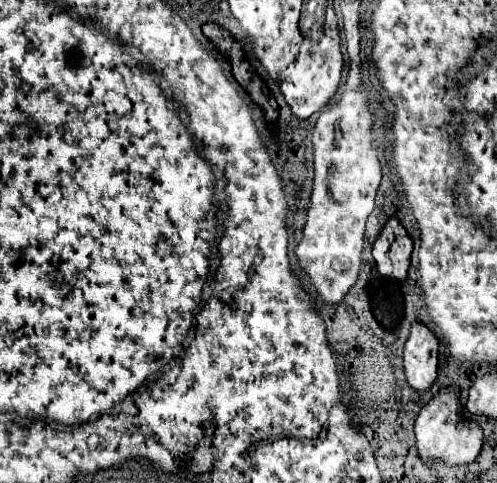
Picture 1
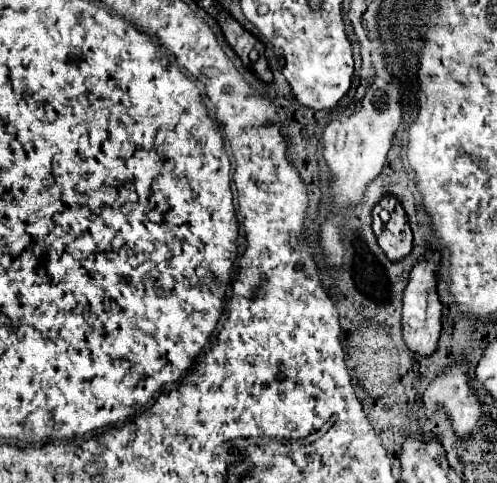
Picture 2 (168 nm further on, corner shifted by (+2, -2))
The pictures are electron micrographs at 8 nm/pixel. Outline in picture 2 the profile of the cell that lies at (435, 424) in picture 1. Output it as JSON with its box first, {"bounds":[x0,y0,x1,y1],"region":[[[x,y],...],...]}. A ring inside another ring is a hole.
{"bounds":[425,365,481,439],"region":[[[457,365],[441,373],[425,391],[425,419],[431,421],[439,411],[443,411],[461,439],[467,439],[471,429],[481,417],[481,405],[475,389],[467,383],[465,365]]]}

